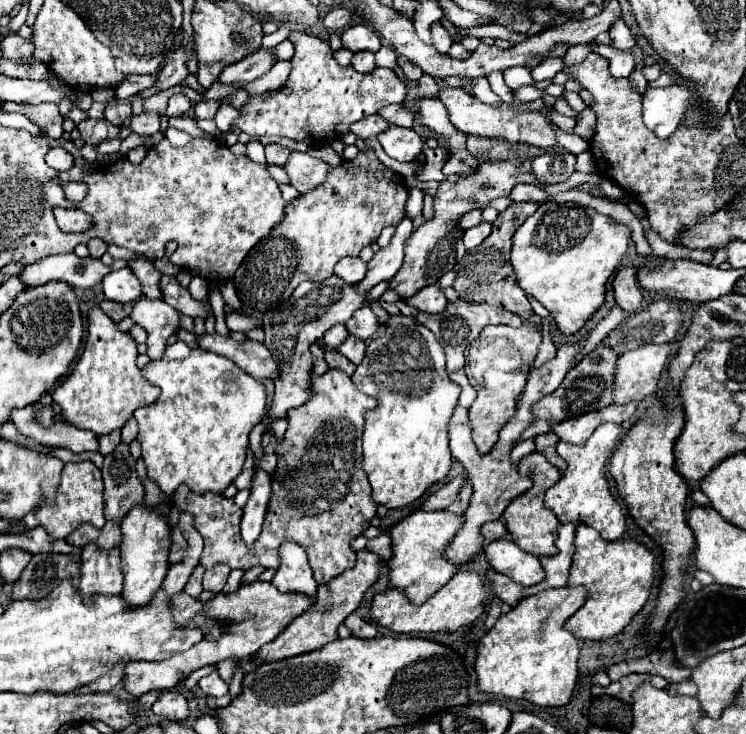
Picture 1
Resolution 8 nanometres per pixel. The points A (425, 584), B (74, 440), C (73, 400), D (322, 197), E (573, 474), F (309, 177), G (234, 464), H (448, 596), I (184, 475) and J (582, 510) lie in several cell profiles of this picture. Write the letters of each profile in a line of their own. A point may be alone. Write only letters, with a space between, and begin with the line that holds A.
A
B
C
D
E J
F
G I
H

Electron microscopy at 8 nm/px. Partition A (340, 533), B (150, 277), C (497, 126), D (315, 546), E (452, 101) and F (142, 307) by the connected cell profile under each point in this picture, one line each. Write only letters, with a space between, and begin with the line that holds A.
A D
B
C E
F

